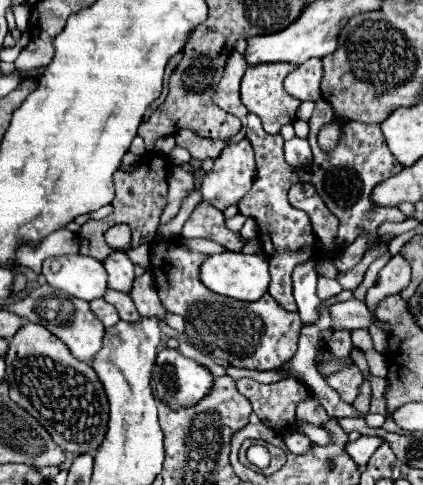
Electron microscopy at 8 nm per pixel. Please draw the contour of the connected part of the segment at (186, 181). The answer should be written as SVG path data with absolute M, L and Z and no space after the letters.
M172 168L172 170L168 172L168 184L170 184L170 190L168 190L168 204L166 204L164 212L162 212L160 224L170 222L170 220L178 214L184 196L194 188L192 172L182 170L182 168Z

